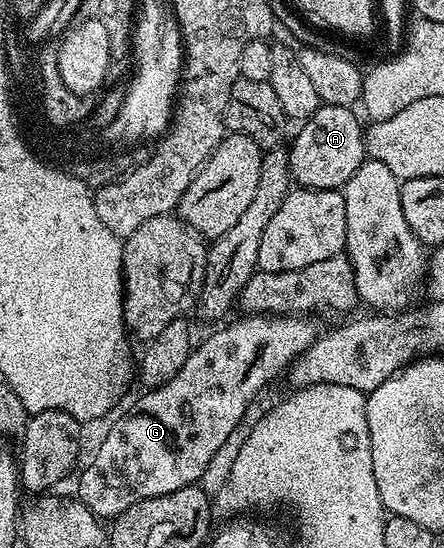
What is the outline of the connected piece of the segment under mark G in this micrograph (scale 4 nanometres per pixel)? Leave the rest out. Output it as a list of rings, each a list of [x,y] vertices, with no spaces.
[[[241,315],[241,318],[239,318],[238,321],[233,321],[233,322],[232,321],[233,320],[230,320],[228,323],[225,323],[225,324],[230,323],[230,325],[222,324],[220,327],[217,327],[217,328],[222,327],[222,329],[215,330],[214,333],[211,334],[210,337],[207,338],[206,341],[202,343],[202,345],[200,342],[200,344],[198,344],[196,347],[193,348],[193,350],[189,353],[189,358],[187,359],[187,363],[183,363],[183,367],[180,369],[178,373],[176,373],[175,379],[171,379],[167,383],[163,383],[162,385],[160,385],[158,389],[149,389],[148,391],[145,391],[145,394],[143,394],[142,397],[139,398],[138,401],[135,402],[134,405],[130,407],[129,413],[123,414],[122,417],[119,418],[118,421],[115,422],[114,425],[111,426],[110,429],[106,431],[105,438],[102,439],[101,446],[98,447],[97,454],[95,454],[93,457],[93,462],[91,462],[90,465],[87,466],[86,469],[82,471],[81,478],[79,478],[77,481],[77,493],[79,496],[81,496],[78,497],[80,504],[87,506],[90,509],[90,511],[92,511],[93,514],[96,515],[97,518],[99,519],[115,518],[118,515],[120,515],[123,511],[127,511],[127,507],[131,507],[131,503],[139,503],[143,499],[151,499],[155,495],[171,495],[171,491],[179,491],[179,487],[187,487],[188,485],[198,484],[198,482],[202,480],[200,477],[203,476],[204,473],[208,471],[209,464],[211,464],[212,461],[216,459],[217,452],[219,452],[220,449],[223,448],[224,445],[228,443],[229,436],[231,436],[232,433],[236,431],[237,424],[239,424],[240,421],[244,419],[245,412],[247,412],[249,409],[249,404],[251,404],[252,401],[255,400],[256,397],[259,396],[260,393],[264,391],[265,385],[271,384],[272,381],[275,380],[276,377],[280,375],[280,373],[282,376],[282,374],[284,374],[286,370],[288,370],[289,366],[292,365],[293,360],[296,359],[300,355],[300,353],[302,353],[303,351],[307,351],[307,347],[311,347],[312,345],[314,345],[317,342],[317,338],[319,336],[319,328],[317,329],[316,323],[313,322],[316,320],[314,320],[314,318],[309,315]]]

